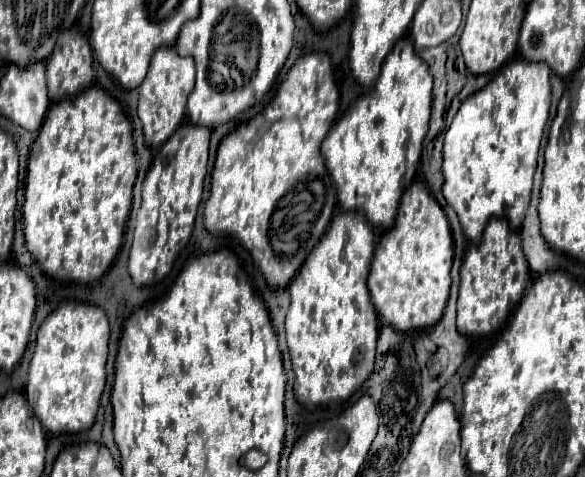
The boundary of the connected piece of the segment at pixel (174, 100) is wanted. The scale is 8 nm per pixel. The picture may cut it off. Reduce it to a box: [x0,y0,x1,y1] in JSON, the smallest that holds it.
[139,47,195,149]

